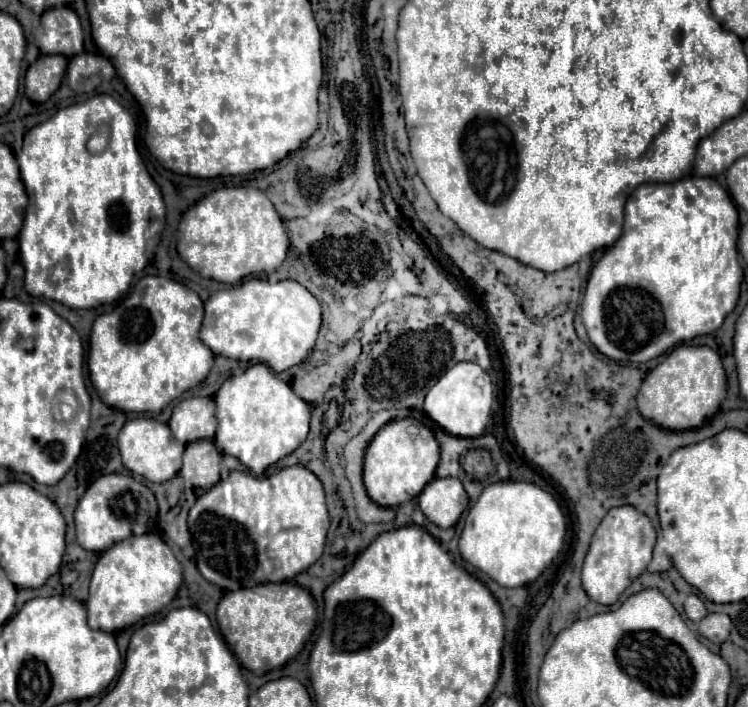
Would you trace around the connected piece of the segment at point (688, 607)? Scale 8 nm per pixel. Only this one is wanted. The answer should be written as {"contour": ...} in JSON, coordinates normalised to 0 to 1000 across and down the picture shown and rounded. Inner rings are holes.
{"contour":[[[921,842],[918,847],[916,847],[916,870],[926,878],[926,881],[934,881],[943,870],[945,870],[945,861],[943,861],[943,856],[940,856],[940,850],[932,844],[932,842]]]}

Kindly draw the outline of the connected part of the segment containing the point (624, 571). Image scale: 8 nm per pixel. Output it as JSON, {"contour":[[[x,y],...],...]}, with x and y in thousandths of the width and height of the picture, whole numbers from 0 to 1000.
{"contour":[[[844,714],[817,720],[793,757],[777,808],[777,825],[787,847],[803,856],[820,856],[830,844],[830,839],[865,805],[870,793],[876,760],[878,754],[868,731],[854,726]]]}

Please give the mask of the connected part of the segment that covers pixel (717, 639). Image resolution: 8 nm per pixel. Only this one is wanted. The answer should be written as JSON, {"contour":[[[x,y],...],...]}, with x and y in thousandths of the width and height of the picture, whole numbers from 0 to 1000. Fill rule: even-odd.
{"contour":[[[948,867],[932,890],[943,904],[953,907],[953,909],[967,909],[975,901],[977,893],[977,876],[969,867]]]}

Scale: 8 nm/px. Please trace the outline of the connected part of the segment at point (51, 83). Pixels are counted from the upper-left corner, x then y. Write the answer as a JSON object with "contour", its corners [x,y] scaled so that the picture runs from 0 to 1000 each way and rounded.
{"contour":[[[55,78],[33,106],[33,134],[47,146],[60,146],[82,120],[90,98],[90,81]]]}

